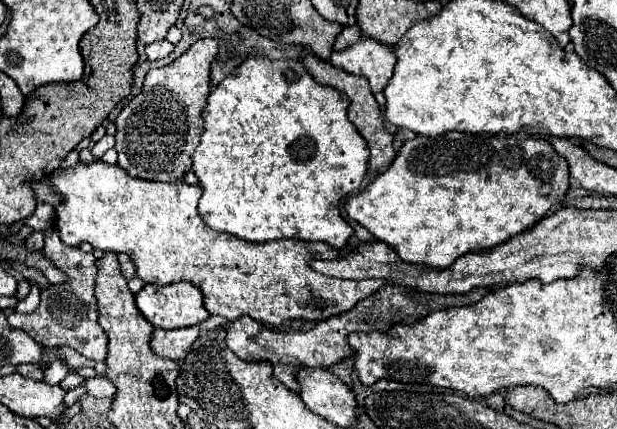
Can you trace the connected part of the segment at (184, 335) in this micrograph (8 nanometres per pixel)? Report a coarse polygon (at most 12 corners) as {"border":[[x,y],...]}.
{"border":[[198,327],[154,329],[152,351],[180,361],[198,337]]}

